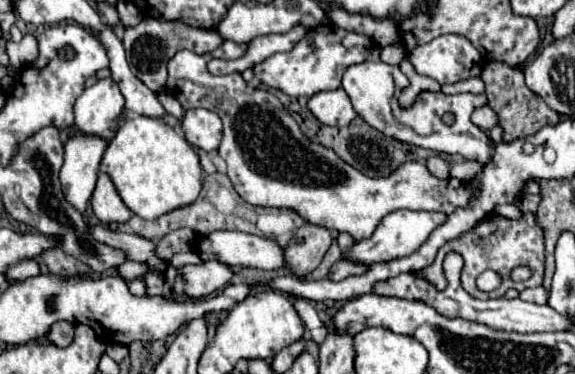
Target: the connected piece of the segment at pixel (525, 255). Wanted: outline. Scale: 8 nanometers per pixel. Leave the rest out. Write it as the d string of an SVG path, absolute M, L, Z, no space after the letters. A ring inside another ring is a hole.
M493 213L493 215L485 217L483 221L479 221L471 231L465 231L461 237L447 241L439 249L435 261L429 267L425 267L417 273L421 279L429 281L437 291L443 291L447 287L447 279L445 279L445 273L443 273L443 259L449 251L457 251L457 253L465 255L465 267L461 271L461 281L463 281L465 291L475 299L497 299L497 297L503 297L505 291L511 289L511 287L515 287L517 291L523 291L525 287L541 287L543 285L545 235L543 235L543 229L541 229L535 213L523 213L519 219L507 219L507 217ZM521 265L531 269L531 277L527 281L517 283L517 281L511 279L511 271L515 267L521 267ZM487 269L493 269L501 275L501 285L491 293L483 293L475 287L475 279L479 277L479 273L483 273Z

